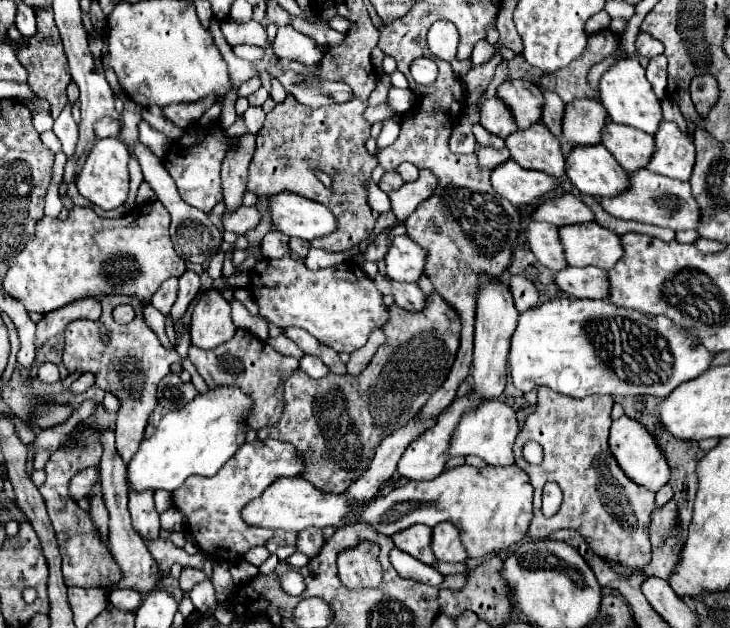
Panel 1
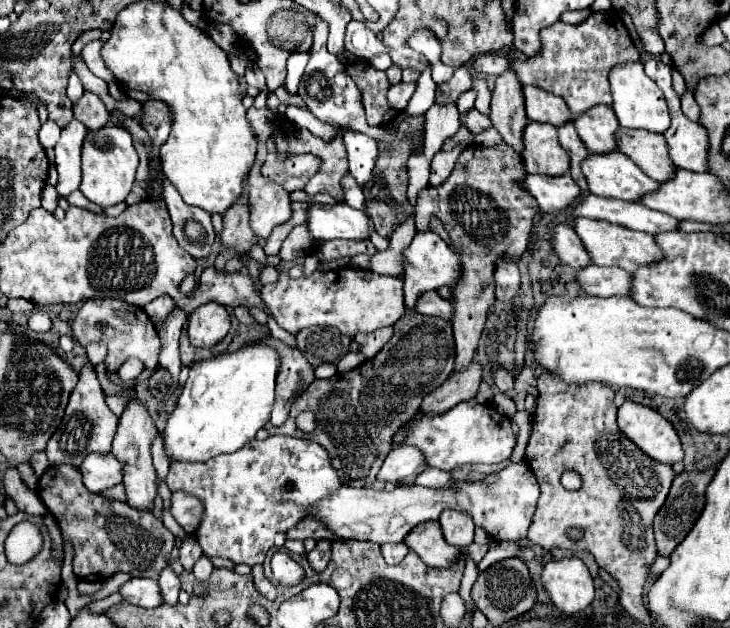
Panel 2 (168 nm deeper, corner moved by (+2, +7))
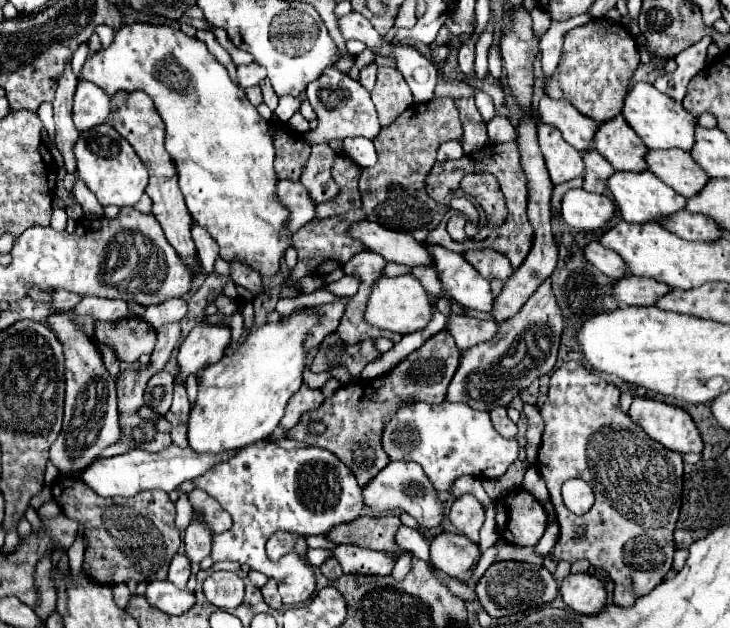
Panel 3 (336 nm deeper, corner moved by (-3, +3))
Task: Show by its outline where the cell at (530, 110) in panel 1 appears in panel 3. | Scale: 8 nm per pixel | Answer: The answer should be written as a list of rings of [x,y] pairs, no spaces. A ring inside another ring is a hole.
[[[542,96],[538,104],[538,116],[540,116],[540,122],[546,122],[558,128],[564,140],[572,144],[576,150],[582,152],[592,148],[592,138],[598,128],[598,122],[580,114],[570,102]]]

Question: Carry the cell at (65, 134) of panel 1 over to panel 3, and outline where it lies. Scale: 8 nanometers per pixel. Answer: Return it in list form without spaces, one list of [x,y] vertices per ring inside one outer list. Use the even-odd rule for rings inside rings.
[[[74,172],[74,188],[72,188],[72,194],[76,196],[78,204],[82,206],[84,214],[88,218],[100,218],[102,216],[102,206],[98,204],[96,196],[86,188],[86,184],[82,184],[82,178],[78,178],[76,172]]]

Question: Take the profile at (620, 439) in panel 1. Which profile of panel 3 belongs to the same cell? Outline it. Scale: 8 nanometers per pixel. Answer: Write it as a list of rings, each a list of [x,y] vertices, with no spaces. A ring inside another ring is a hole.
[[[636,396],[628,414],[654,442],[672,452],[700,454],[704,448],[696,424],[688,412],[678,406]]]

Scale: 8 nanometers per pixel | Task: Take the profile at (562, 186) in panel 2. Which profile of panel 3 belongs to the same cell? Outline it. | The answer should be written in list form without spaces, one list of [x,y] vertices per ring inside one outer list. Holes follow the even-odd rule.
[[[572,188],[562,196],[562,218],[578,230],[600,230],[614,214],[614,204],[606,194],[590,194]]]

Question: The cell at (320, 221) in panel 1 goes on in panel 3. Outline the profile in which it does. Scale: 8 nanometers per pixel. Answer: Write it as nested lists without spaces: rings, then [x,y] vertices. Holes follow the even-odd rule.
[[[370,220],[354,224],[354,228],[350,228],[350,236],[354,236],[354,240],[362,240],[368,250],[384,256],[386,260],[406,266],[432,264],[432,256],[426,252],[424,244],[402,232],[390,232],[388,228],[382,228]]]

